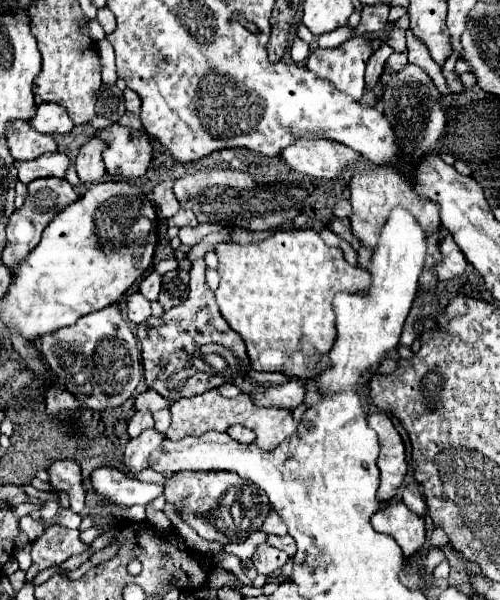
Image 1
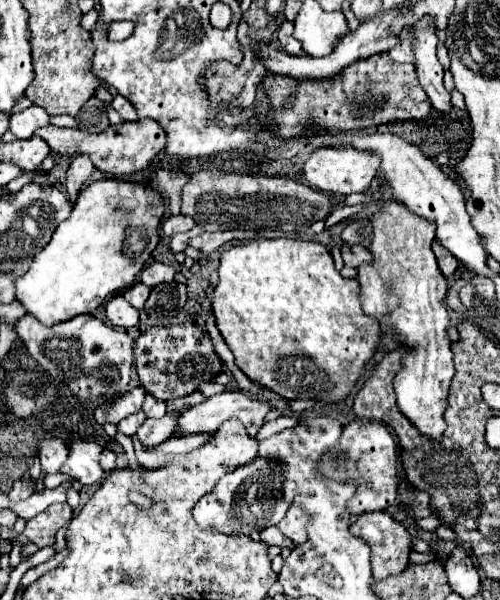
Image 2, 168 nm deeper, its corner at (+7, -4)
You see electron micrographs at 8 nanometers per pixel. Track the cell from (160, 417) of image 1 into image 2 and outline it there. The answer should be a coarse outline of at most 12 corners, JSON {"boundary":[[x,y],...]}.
{"boundary":[[146,395],[142,411],[148,419],[166,415],[166,403]]}

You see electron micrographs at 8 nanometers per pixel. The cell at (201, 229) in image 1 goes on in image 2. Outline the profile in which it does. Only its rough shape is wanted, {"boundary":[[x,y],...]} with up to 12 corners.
{"boundary":[[239,229],[202,233],[188,245],[208,255],[232,239],[253,239],[256,234]]}

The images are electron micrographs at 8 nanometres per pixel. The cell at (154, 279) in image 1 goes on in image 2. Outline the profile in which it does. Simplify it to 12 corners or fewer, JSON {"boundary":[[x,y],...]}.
{"boundary":[[140,283],[124,293],[136,309],[144,307],[150,287]]}

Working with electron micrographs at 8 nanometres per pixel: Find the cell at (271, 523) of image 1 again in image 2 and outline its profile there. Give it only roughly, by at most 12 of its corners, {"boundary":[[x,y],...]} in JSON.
{"boundary":[[290,507],[278,529],[294,543],[306,541],[308,515]]}

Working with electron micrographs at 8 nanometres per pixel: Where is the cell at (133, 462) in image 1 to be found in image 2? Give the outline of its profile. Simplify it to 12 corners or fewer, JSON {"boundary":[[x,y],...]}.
{"boundary":[[170,415],[160,421],[146,419],[136,431],[142,447],[164,443],[176,421]]}

